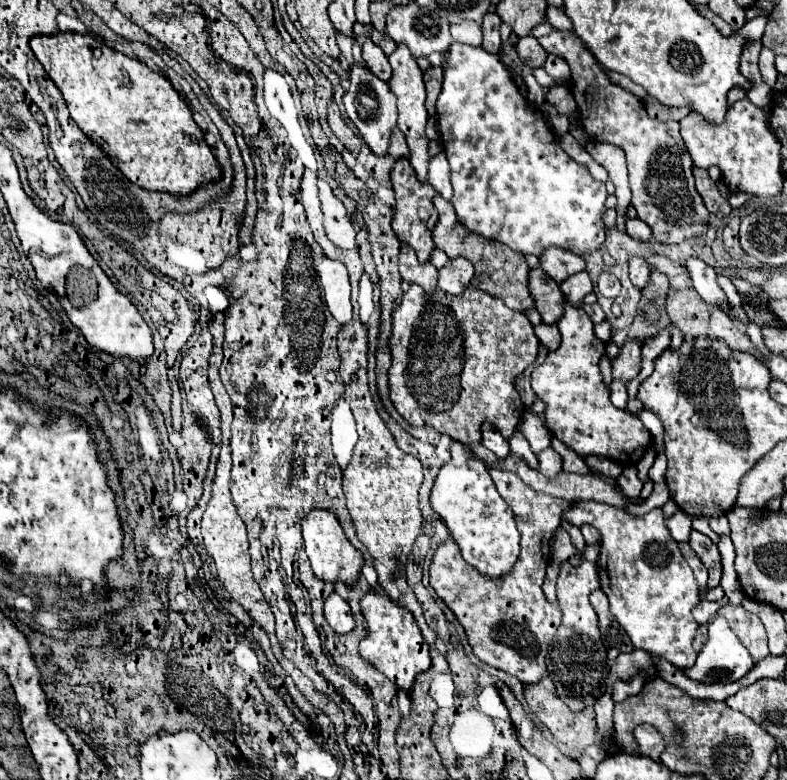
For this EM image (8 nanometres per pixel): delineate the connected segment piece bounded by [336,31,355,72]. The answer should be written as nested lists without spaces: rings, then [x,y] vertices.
[[[336,31],[337,43],[339,49],[341,51],[341,56],[345,58],[345,62],[347,62],[347,66],[349,66],[349,72],[351,72],[351,68],[353,68],[353,64],[355,64],[355,60],[353,60],[352,55],[352,47],[353,47],[353,38],[351,36],[346,37],[339,32]]]

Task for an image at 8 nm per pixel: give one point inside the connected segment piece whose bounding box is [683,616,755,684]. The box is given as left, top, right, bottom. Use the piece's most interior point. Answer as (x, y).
(723, 659)

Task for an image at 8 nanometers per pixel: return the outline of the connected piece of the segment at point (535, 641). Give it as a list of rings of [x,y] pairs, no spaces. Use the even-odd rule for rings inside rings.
[[[491,470],[491,478],[503,500],[515,512],[515,522],[521,532],[521,554],[513,570],[499,580],[481,576],[465,564],[457,544],[449,538],[433,554],[429,568],[431,588],[465,628],[473,654],[481,662],[519,678],[523,684],[535,684],[547,674],[545,656],[561,624],[561,610],[547,602],[541,586],[551,560],[551,538],[559,528],[559,514],[571,506],[571,502],[539,494],[511,472]]]

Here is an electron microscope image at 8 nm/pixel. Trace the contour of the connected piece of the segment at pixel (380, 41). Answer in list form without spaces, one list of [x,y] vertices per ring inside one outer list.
[[[374,29],[374,31],[369,31],[369,38],[378,46],[382,48],[384,53],[389,56],[396,49],[397,44],[386,34],[380,33]]]

